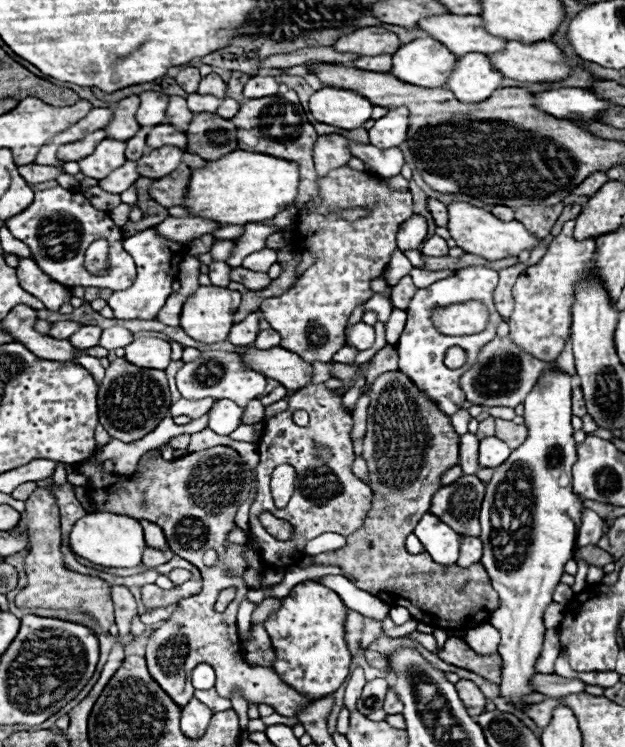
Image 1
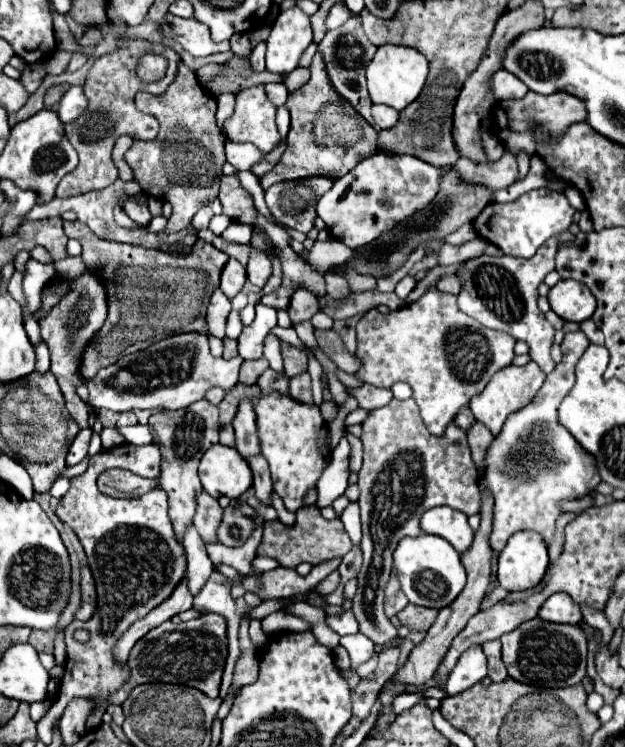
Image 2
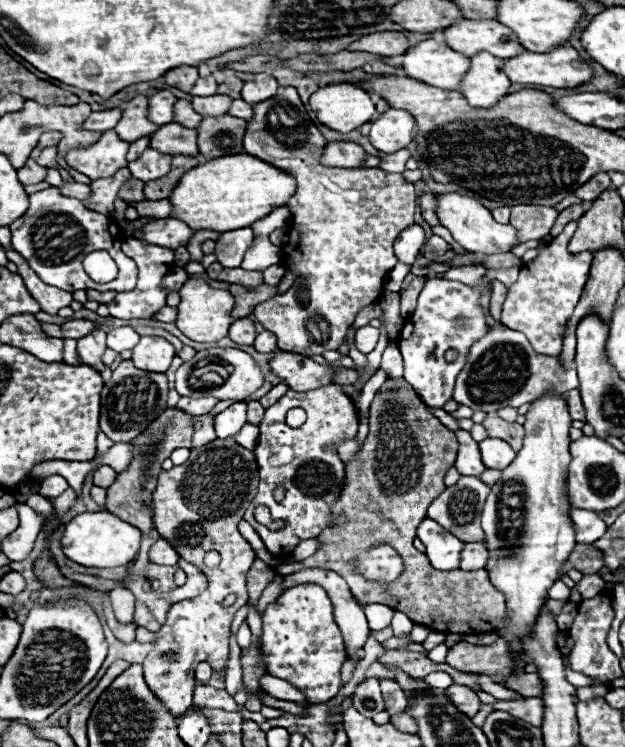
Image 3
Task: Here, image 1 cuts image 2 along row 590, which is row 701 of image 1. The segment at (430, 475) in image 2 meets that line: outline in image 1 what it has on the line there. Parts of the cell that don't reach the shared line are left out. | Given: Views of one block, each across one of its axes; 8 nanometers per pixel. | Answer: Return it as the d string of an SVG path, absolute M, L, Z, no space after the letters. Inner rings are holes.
M376 678L376 680L366 682L364 692L356 702L356 710L362 714L372 714L374 710L382 708L386 690L388 690L388 682L384 678Z

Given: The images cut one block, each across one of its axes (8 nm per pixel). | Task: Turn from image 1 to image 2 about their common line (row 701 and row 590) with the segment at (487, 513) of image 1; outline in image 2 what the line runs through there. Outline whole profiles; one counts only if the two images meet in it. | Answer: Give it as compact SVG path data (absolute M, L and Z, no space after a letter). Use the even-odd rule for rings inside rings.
M530 530L516 532L508 540L506 548L500 552L498 582L506 592L528 590L528 588L534 588L542 580L546 568L548 568L548 550L546 550L546 544L544 544L542 536L536 534L536 532L530 532Z

